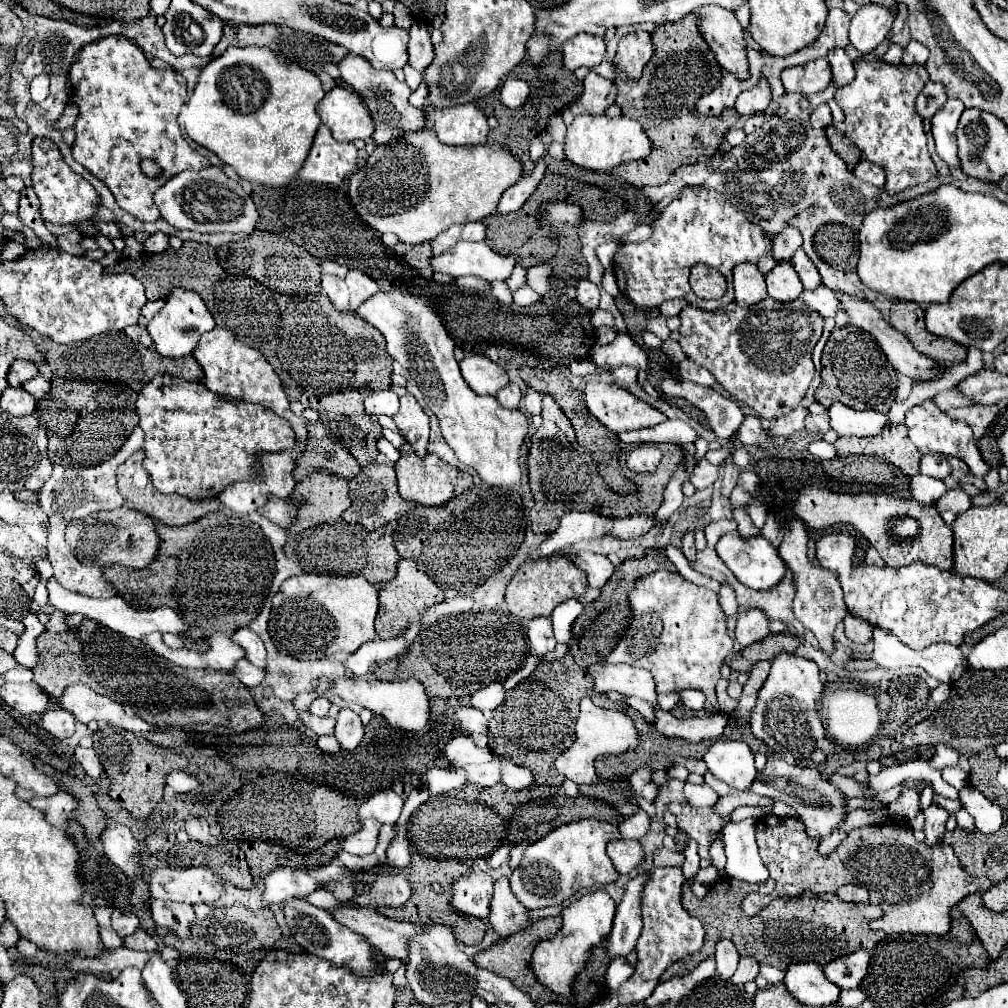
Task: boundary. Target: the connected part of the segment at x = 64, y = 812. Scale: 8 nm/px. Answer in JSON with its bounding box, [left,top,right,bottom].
[29,792,77,828]

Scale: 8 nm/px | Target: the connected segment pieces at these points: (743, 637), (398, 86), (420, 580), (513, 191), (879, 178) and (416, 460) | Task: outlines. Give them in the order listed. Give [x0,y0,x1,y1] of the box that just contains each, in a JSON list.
[[735,610,769,648],[337,54,427,144],[375,558,449,638],[497,160,546,212],[853,158,885,186],[395,444,471,504]]

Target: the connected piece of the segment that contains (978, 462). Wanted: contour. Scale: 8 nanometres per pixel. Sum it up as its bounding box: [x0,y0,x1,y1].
[905,400,989,480]

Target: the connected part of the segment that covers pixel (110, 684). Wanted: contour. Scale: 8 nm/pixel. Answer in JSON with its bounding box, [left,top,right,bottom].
[33,618,263,736]

